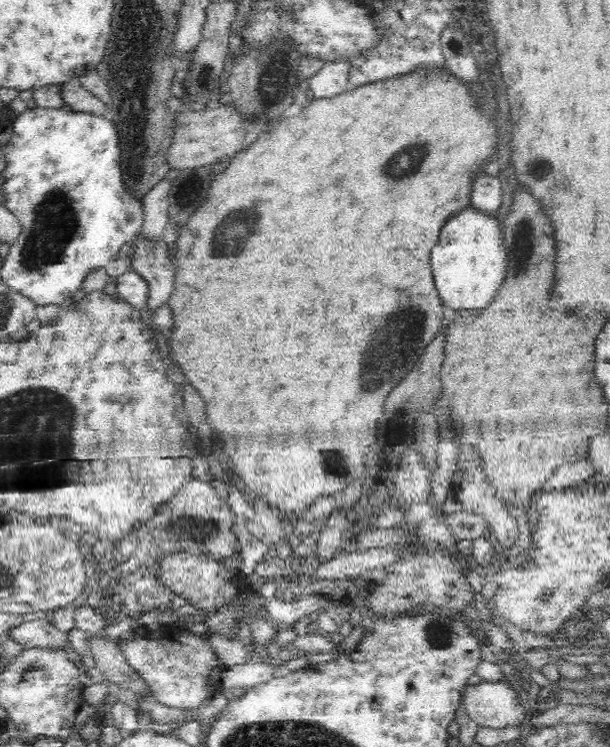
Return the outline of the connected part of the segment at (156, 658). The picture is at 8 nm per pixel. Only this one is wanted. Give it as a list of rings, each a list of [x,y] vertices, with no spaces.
[[[171,624],[161,626],[157,630],[138,627],[131,637],[125,640],[124,644],[119,644],[120,651],[133,670],[146,681],[151,697],[159,703],[184,710],[198,708],[221,689],[220,679],[227,667],[218,658],[218,652],[208,635],[190,633]]]

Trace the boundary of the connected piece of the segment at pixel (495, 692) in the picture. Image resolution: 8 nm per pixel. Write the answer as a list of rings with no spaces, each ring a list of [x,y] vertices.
[[[481,681],[463,689],[462,703],[480,727],[503,729],[519,726],[524,721],[524,705],[518,694],[519,689],[508,682]]]

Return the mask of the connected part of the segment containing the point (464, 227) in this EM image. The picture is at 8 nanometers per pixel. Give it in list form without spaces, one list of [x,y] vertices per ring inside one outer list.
[[[468,206],[454,214],[442,230],[440,246],[432,252],[432,270],[438,296],[444,308],[452,310],[486,310],[496,298],[506,278],[508,250],[502,228],[494,216]]]

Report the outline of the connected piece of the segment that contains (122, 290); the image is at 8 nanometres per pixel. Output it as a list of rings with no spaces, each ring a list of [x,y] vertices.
[[[131,269],[116,278],[116,288],[117,294],[123,300],[131,302],[132,305],[136,305],[142,311],[142,319],[149,324],[151,316],[147,314],[147,308],[145,308],[149,293],[149,286],[146,279],[138,271]]]

